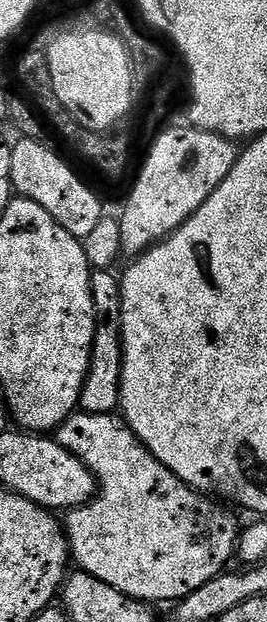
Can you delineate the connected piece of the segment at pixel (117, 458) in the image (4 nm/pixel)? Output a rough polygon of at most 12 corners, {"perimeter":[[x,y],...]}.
{"perimeter":[[122,415],[53,438],[94,474],[66,513],[82,571],[144,602],[223,575],[232,509]]}

